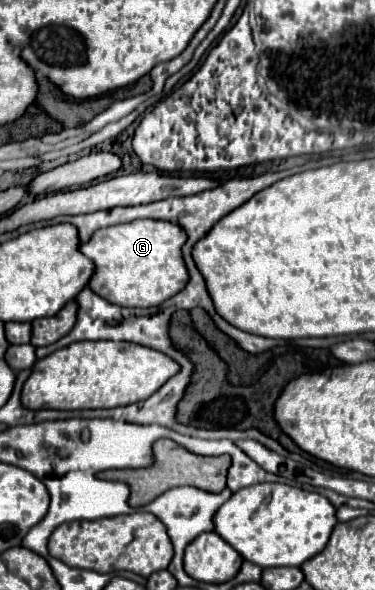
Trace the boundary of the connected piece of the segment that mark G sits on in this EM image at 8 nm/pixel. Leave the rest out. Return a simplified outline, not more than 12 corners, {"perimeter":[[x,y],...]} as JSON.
{"perimeter":[[172,222],[98,230],[80,252],[88,288],[126,308],[152,308],[186,282]]}

